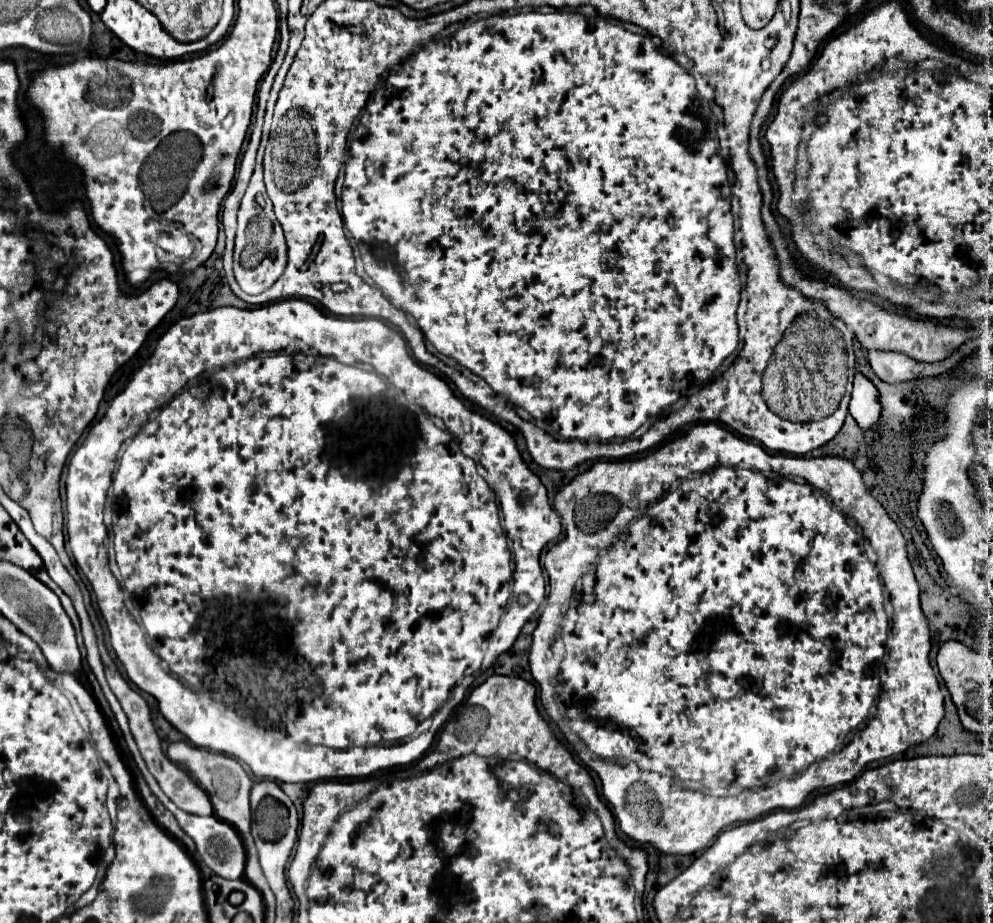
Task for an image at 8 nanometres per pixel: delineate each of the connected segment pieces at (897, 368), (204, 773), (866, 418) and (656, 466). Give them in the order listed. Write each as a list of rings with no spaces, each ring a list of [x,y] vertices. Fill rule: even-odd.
[[[868,352],[868,360],[874,374],[888,384],[938,376],[950,370],[948,360],[938,364],[922,364],[922,362],[910,360],[908,356],[902,356],[900,352]]]
[[[172,742],[168,748],[172,754],[172,762],[186,768],[192,774],[192,778],[196,779],[200,788],[208,794],[212,808],[214,808],[214,816],[232,824],[240,832],[244,848],[254,850],[254,840],[250,836],[250,788],[252,788],[252,780],[242,770],[242,766],[228,756],[222,756],[222,754],[216,754],[216,752],[210,752],[204,748],[196,748],[188,742]]]
[[[856,374],[852,400],[850,400],[852,418],[866,432],[880,420],[880,410],[882,410],[882,406],[878,400],[878,390],[862,374]]]
[[[708,422],[708,424],[694,424],[694,426],[692,426],[692,428],[688,428],[688,430],[686,430],[686,434],[682,434],[682,436],[678,436],[678,438],[672,438],[672,440],[668,440],[668,442],[666,442],[666,444],[662,444],[662,446],[660,446],[660,448],[656,448],[656,450],[652,450],[652,452],[648,452],[648,454],[646,454],[646,456],[640,456],[640,458],[632,458],[632,460],[600,460],[600,462],[594,462],[594,464],[592,464],[592,466],[590,466],[590,468],[588,468],[588,470],[586,470],[586,472],[582,472],[582,474],[578,474],[578,476],[576,476],[576,478],[574,478],[574,480],[572,480],[572,482],[568,482],[568,484],[566,484],[566,486],[562,486],[562,488],[560,488],[560,492],[558,492],[558,494],[556,494],[556,498],[554,498],[554,508],[556,508],[556,510],[558,510],[558,514],[560,514],[560,516],[562,516],[562,524],[566,524],[566,532],[564,532],[564,538],[562,538],[562,540],[560,540],[560,542],[558,542],[558,544],[552,544],[552,546],[550,546],[550,548],[548,548],[548,552],[546,552],[546,554],[544,554],[544,570],[546,570],[546,574],[548,574],[548,582],[550,582],[550,594],[548,594],[548,604],[546,604],[546,608],[544,608],[544,610],[542,610],[542,614],[540,614],[540,618],[538,618],[538,626],[536,626],[536,630],[534,630],[534,632],[532,632],[532,646],[530,646],[530,658],[528,658],[528,660],[530,660],[530,672],[532,672],[532,678],[534,678],[534,682],[536,682],[536,684],[538,684],[538,688],[540,688],[540,700],[542,700],[542,706],[544,706],[544,710],[546,710],[546,712],[548,712],[548,716],[550,716],[550,718],[552,718],[552,720],[554,720],[554,722],[556,722],[556,726],[558,726],[558,728],[560,728],[560,732],[562,732],[562,734],[564,734],[564,738],[566,738],[566,742],[568,742],[568,744],[570,744],[570,746],[572,746],[572,748],[574,748],[574,752],[578,752],[578,758],[580,758],[580,760],[582,760],[582,762],[584,762],[584,764],[586,764],[586,766],[588,766],[588,768],[592,768],[592,770],[594,770],[594,772],[596,772],[596,774],[598,774],[598,778],[600,778],[600,782],[602,782],[602,792],[604,792],[604,796],[606,796],[606,800],[608,800],[608,802],[610,802],[610,804],[612,804],[612,808],[614,808],[614,816],[616,816],[616,818],[618,818],[618,826],[620,826],[620,830],[622,830],[622,832],[624,832],[624,834],[626,834],[626,836],[628,836],[628,838],[632,838],[632,840],[634,840],[634,842],[638,842],[638,844],[652,844],[652,846],[654,846],[654,848],[656,848],[656,850],[660,850],[660,852],[662,852],[662,854],[670,854],[670,856],[676,856],[676,854],[680,854],[680,856],[688,856],[688,854],[696,854],[696,852],[700,852],[700,850],[704,850],[704,848],[708,848],[708,846],[710,846],[710,844],[712,844],[712,840],[714,840],[714,838],[716,838],[716,836],[718,836],[718,832],[720,832],[720,830],[724,830],[724,828],[726,828],[726,826],[730,826],[730,824],[736,824],[736,822],[750,822],[750,820],[754,820],[754,818],[760,818],[760,816],[762,816],[762,815],[764,815],[764,814],[763,814],[763,813],[767,813],[767,812],[772,812],[772,810],[778,810],[778,809],[779,809],[779,808],[784,808],[784,810],[794,810],[794,808],[800,808],[800,806],[802,806],[802,804],[804,804],[804,802],[806,802],[806,798],[808,798],[808,796],[810,796],[810,794],[812,794],[812,792],[816,792],[816,790],[828,790],[828,788],[834,788],[834,786],[840,786],[840,784],[848,784],[848,782],[852,782],[852,780],[856,780],[856,778],[858,778],[858,776],[860,776],[860,772],[862,772],[862,770],[864,770],[864,768],[866,768],[866,766],[868,766],[868,764],[870,764],[870,762],[876,762],[876,760],[884,760],[884,758],[890,758],[890,756],[898,756],[898,754],[904,754],[904,752],[906,752],[906,750],[908,750],[908,748],[912,748],[912,746],[918,746],[918,744],[922,744],[922,742],[926,742],[926,740],[928,740],[928,738],[932,738],[932,736],[934,736],[934,732],[936,732],[936,728],[938,728],[938,724],[940,724],[940,720],[942,720],[942,718],[944,718],[944,714],[946,714],[946,712],[944,712],[944,696],[942,696],[942,692],[940,692],[940,686],[938,686],[938,680],[936,680],[936,676],[934,676],[934,670],[932,670],[932,664],[930,664],[930,658],[928,658],[928,654],[930,654],[930,630],[928,630],[928,620],[926,620],[926,616],[924,616],[924,612],[922,612],[922,608],[920,608],[920,600],[918,600],[918,594],[920,594],[920,588],[918,588],[918,582],[916,582],[916,578],[914,578],[914,570],[912,570],[912,566],[910,566],[910,560],[908,560],[908,556],[906,556],[906,538],[904,538],[904,536],[902,536],[902,532],[900,532],[900,528],[898,528],[898,526],[896,526],[896,522],[894,522],[894,520],[892,520],[892,518],[890,518],[890,516],[888,516],[888,512],[886,512],[886,510],[884,510],[884,506],[882,506],[882,504],[880,504],[880,502],[878,502],[878,500],[876,500],[876,498],[874,498],[874,496],[872,496],[872,494],[870,494],[870,492],[868,492],[868,488],[864,488],[864,480],[862,480],[862,474],[860,474],[860,472],[858,472],[858,470],[856,470],[856,468],[854,468],[854,464],[852,464],[852,462],[850,462],[850,460],[848,460],[848,458],[840,458],[840,456],[826,456],[826,458],[796,458],[796,456],[782,456],[782,454],[768,454],[768,452],[766,452],[766,450],[764,450],[764,448],[762,448],[762,446],[760,446],[760,444],[754,444],[754,442],[750,442],[750,440],[744,440],[744,438],[740,438],[740,436],[736,436],[736,434],[732,434],[732,432],[730,432],[730,430],[726,430],[726,428],[722,428],[722,426],[720,426],[720,424],[714,424],[714,422]],[[678,480],[684,480],[684,482],[682,482],[682,484],[680,484],[680,486],[678,486],[678,488],[676,488],[676,490],[674,490],[674,492],[668,492],[668,490],[670,490],[670,488],[672,488],[672,484],[674,484],[674,482],[678,482]],[[576,508],[582,508],[582,510],[580,510],[580,512],[582,512],[582,526],[580,526],[580,528],[578,528],[578,526],[576,526],[576,512],[578,512],[578,510],[576,510]],[[879,572],[880,572],[880,576],[882,576],[882,582],[884,582],[884,584],[886,584],[886,594],[888,594],[888,596],[890,596],[890,598],[892,598],[892,604],[894,604],[894,622],[892,622],[892,630],[890,630],[890,629],[891,629],[891,621],[890,621],[890,618],[889,618],[889,617],[888,617],[888,615],[887,615],[887,614],[886,614],[886,612],[885,612],[885,609],[884,609],[884,604],[885,604],[885,602],[886,602],[886,600],[887,600],[887,599],[888,599],[888,598],[887,598],[887,597],[886,597],[886,595],[885,595],[885,593],[884,593],[884,586],[883,586],[883,584],[882,584],[882,582],[881,582],[881,580],[880,580],[880,576],[879,576]],[[558,624],[560,624],[560,626],[562,626],[562,634],[560,634],[560,636],[562,636],[562,642],[564,642],[564,648],[566,648],[566,654],[564,654],[564,658],[562,658],[562,662],[560,662],[560,680],[562,680],[562,686],[564,686],[564,690],[566,690],[566,692],[568,692],[568,700],[560,700],[560,712],[562,712],[562,716],[563,716],[563,718],[560,718],[560,712],[558,712],[558,706],[556,706],[556,704],[554,704],[554,692],[552,692],[552,680],[554,680],[554,678],[552,678],[552,672],[550,672],[550,644],[552,644],[552,638],[554,638],[554,634],[556,634],[556,632],[558,632]],[[876,698],[878,698],[878,712],[876,712],[876,716],[872,716],[872,717],[874,717],[874,718],[870,718],[870,720],[868,720],[868,724],[866,724],[866,728],[864,728],[864,726],[865,726],[865,724],[864,724],[864,722],[866,722],[866,718],[868,718],[868,716],[870,716],[870,708],[872,708],[872,706],[874,706],[874,702],[876,702]],[[863,728],[864,728],[864,730],[862,730],[862,732],[858,732],[858,734],[854,734],[854,740],[852,740],[852,742],[850,742],[850,744],[848,744],[848,746],[846,746],[846,748],[844,748],[844,750],[840,750],[840,752],[836,752],[836,750],[838,750],[838,746],[840,746],[840,744],[842,744],[842,742],[844,742],[844,740],[846,740],[846,736],[848,736],[848,732],[852,732],[852,730],[861,730],[861,729],[863,729]],[[614,758],[618,758],[618,760],[626,760],[626,762],[634,762],[634,764],[638,764],[638,768],[640,768],[640,770],[638,770],[638,768],[636,768],[636,766],[618,766],[618,764],[616,764],[616,762],[610,762],[610,760],[614,760]],[[737,790],[738,790],[738,791],[739,791],[739,790],[740,790],[740,791],[741,791],[741,790],[748,790],[748,792],[740,792],[740,796],[736,796],[736,795],[735,795],[735,796],[726,796],[726,793],[727,793],[727,792],[728,792],[728,793],[729,793],[729,794],[730,794],[730,792],[732,792],[732,793],[733,793],[733,794],[736,794],[736,791],[737,791]]]

